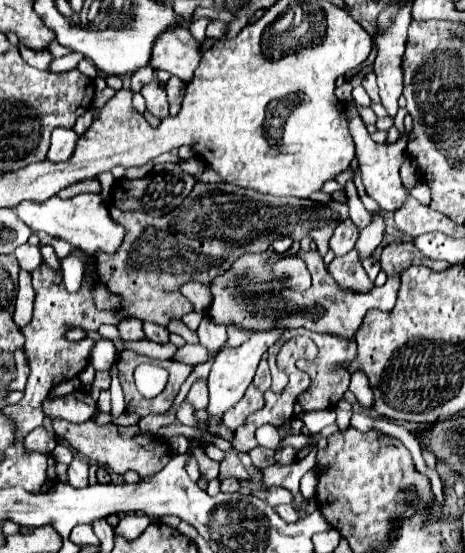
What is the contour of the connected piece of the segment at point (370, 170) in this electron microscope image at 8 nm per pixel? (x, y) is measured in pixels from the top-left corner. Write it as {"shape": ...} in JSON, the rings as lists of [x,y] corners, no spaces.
{"shape":[[[345,102],[345,116],[347,116],[347,126],[349,132],[355,140],[357,146],[357,160],[359,160],[359,172],[361,172],[361,180],[363,186],[367,190],[367,194],[377,200],[377,204],[381,206],[381,210],[397,210],[407,196],[407,190],[401,184],[399,178],[399,168],[401,164],[407,160],[407,140],[409,140],[409,130],[411,130],[411,116],[407,114],[404,118],[405,134],[395,142],[395,144],[377,144],[371,140],[363,120],[359,120],[359,112],[357,106],[353,102]]]}

